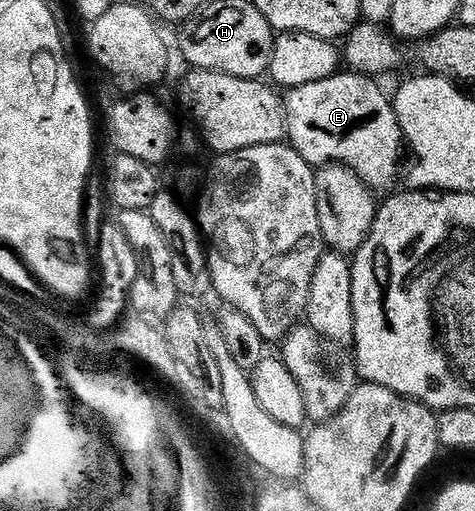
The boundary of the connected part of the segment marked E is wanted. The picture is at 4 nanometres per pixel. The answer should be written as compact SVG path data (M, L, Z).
M340 73L332 79L325 81L313 81L309 85L301 85L300 87L290 88L285 95L285 106L287 108L287 134L290 146L294 147L295 152L301 157L305 157L305 161L310 163L312 167L318 169L328 163L337 163L348 167L353 173L357 173L357 177L361 177L361 181L366 187L371 188L372 192L380 193L386 187L391 187L395 183L395 178L400 178L401 167L399 171L399 154L405 151L405 140L403 130L397 121L397 113L395 112L392 100L386 95L381 88L378 87L376 80L369 75L361 75L358 73Z

